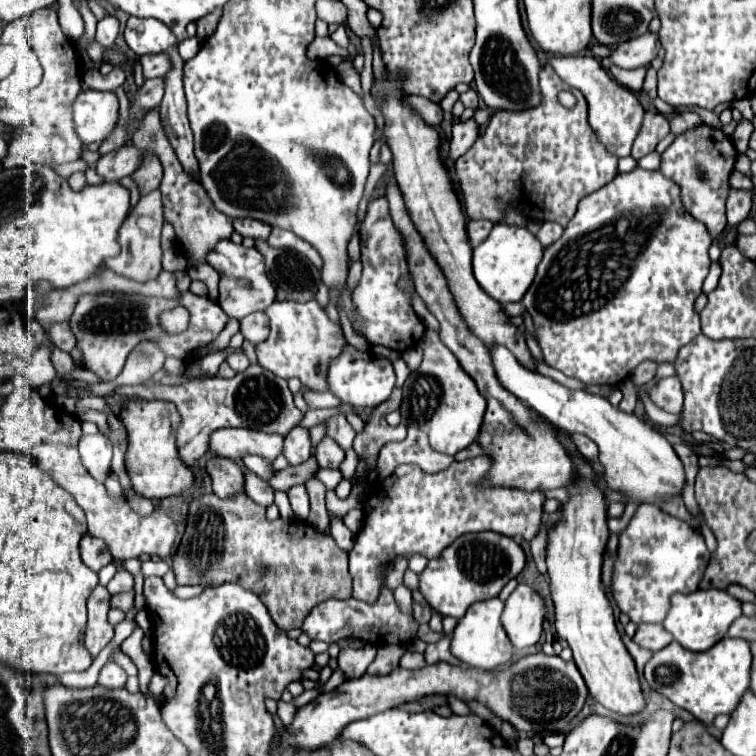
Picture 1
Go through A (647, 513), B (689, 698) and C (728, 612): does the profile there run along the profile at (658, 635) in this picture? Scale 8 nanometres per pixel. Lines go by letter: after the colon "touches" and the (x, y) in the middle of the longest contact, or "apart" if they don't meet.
A: touches (649, 623)
B: touches (664, 647)
C: touches (667, 631)

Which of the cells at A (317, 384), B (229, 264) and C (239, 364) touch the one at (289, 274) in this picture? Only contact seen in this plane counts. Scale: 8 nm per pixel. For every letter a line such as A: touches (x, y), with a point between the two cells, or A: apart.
A: touches (294, 300)
B: touches (270, 279)
C: apart

